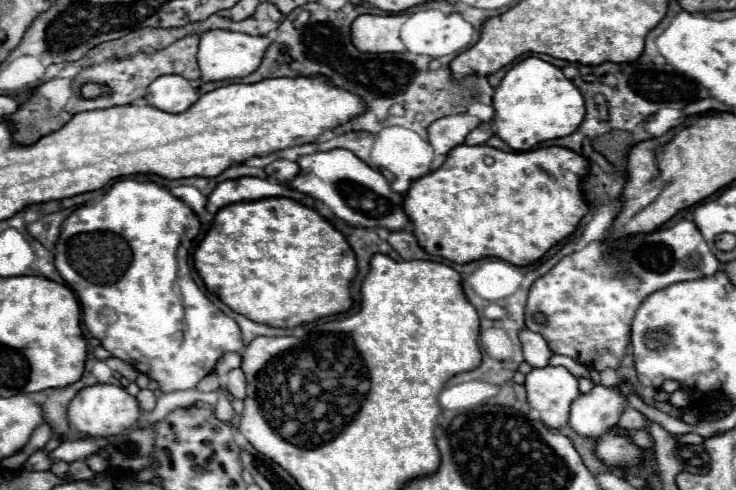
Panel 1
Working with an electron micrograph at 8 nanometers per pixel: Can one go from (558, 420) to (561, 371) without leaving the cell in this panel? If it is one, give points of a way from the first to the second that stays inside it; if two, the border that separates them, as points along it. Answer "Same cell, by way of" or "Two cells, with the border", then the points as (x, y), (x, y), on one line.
Same cell, by way of (564, 396)

